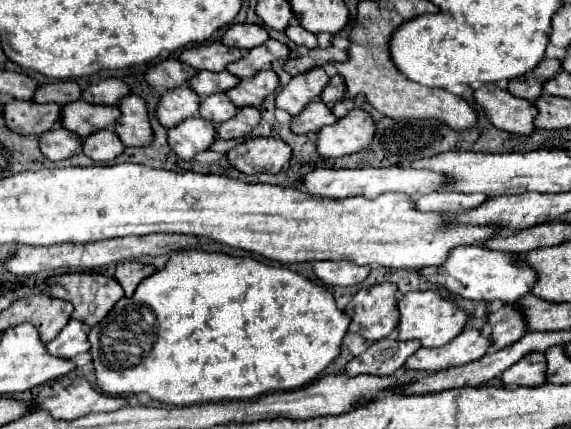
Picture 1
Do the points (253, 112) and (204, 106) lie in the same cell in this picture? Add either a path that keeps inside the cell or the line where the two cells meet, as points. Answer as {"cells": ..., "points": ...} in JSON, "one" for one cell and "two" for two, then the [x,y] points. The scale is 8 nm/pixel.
{"cells":"two","points":[[216,126],[219,126],[221,123],[223,123],[223,121],[228,121],[229,119],[232,119],[237,114],[237,111],[239,111],[239,108]]}

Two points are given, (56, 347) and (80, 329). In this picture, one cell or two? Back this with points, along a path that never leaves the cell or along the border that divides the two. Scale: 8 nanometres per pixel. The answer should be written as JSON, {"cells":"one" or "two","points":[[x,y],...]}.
{"cells":"one","points":[[65,334]]}

